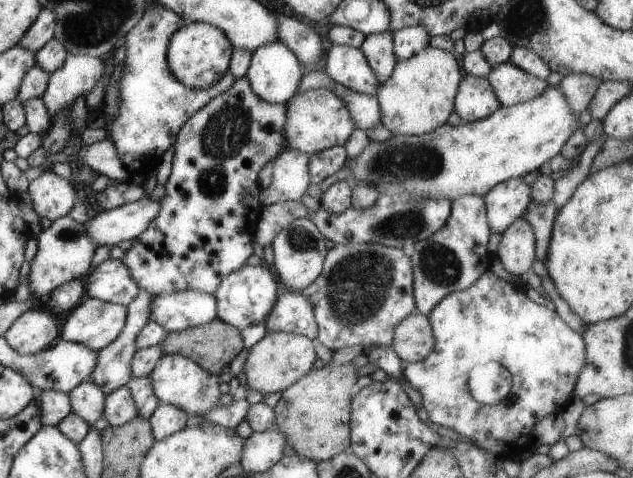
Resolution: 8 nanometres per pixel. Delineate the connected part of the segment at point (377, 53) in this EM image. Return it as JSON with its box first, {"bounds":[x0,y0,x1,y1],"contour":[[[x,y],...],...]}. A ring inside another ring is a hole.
{"bounds":[360,31,398,84],"contour":[[[379,31],[379,33],[367,35],[360,47],[377,81],[381,84],[391,77],[398,62],[395,57],[393,38],[392,31]]]}

